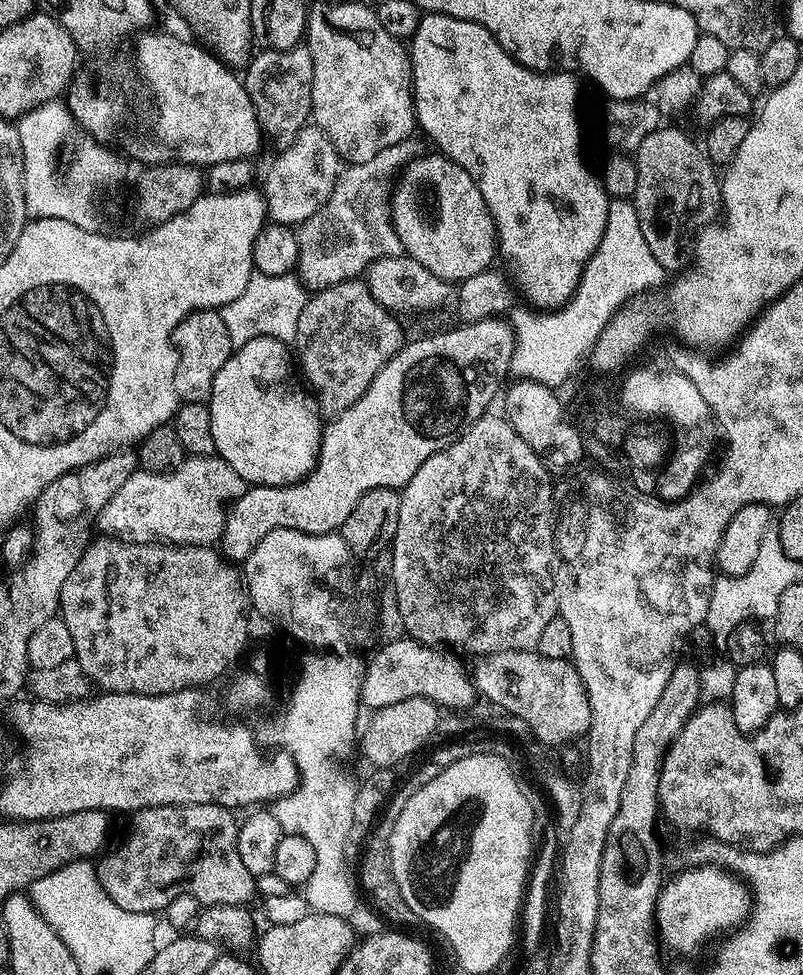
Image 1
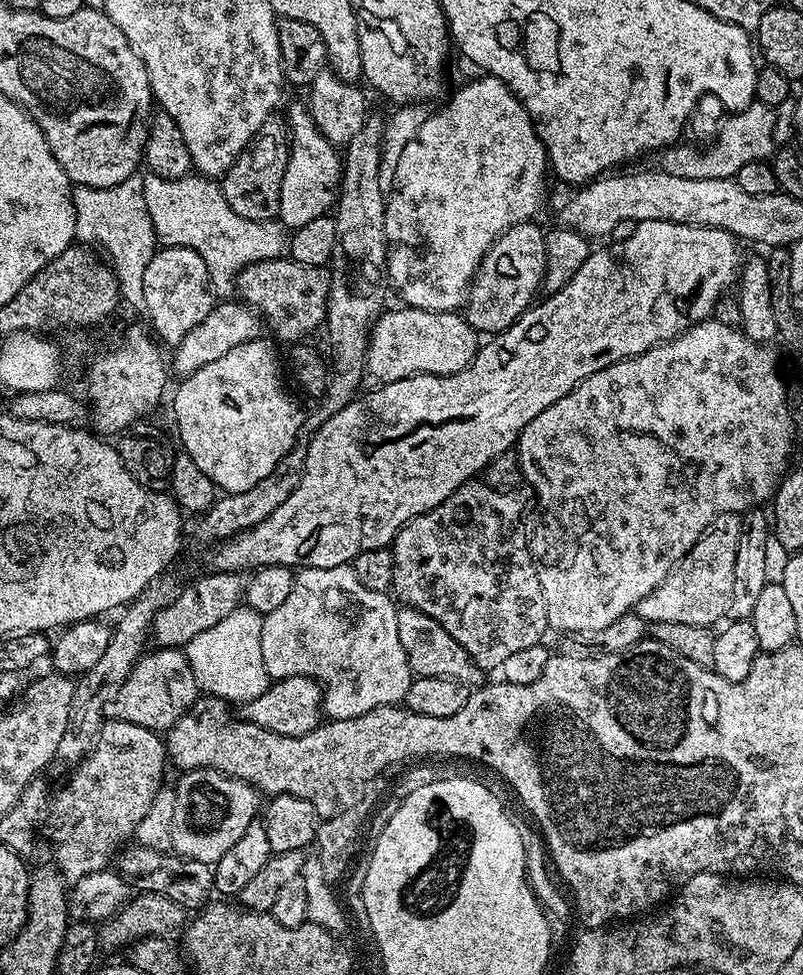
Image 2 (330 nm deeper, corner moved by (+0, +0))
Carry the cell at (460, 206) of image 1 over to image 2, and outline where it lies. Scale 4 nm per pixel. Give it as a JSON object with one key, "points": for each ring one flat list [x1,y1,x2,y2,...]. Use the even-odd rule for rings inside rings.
{"points":[[536,222,516,224,507,228,488,248,488,253,468,286,462,315,478,334,495,334,506,330,537,299,546,270,545,229],[536,296,536,297,535,297],[488,332,488,333,484,333]]}

